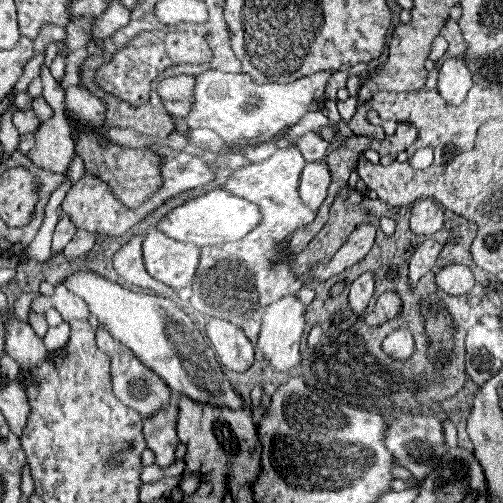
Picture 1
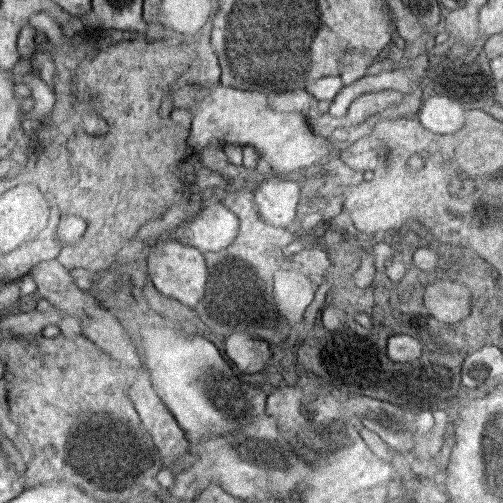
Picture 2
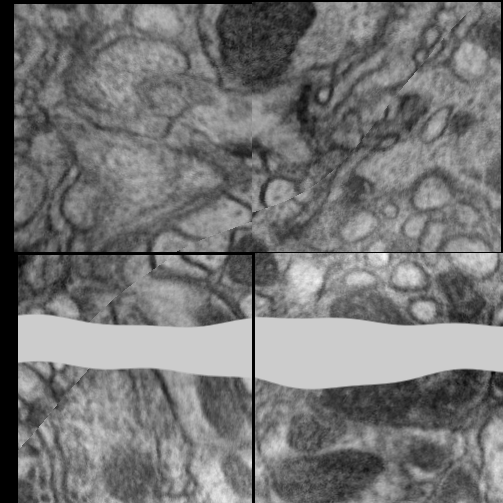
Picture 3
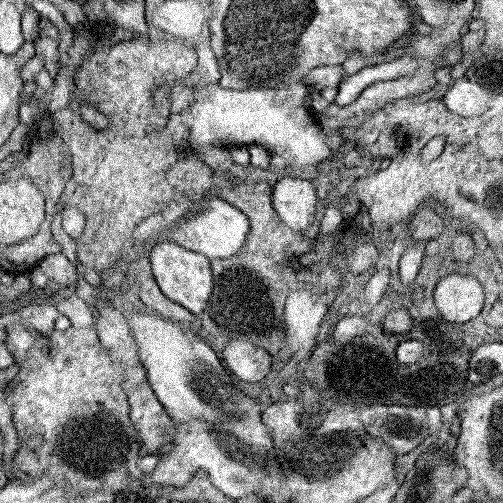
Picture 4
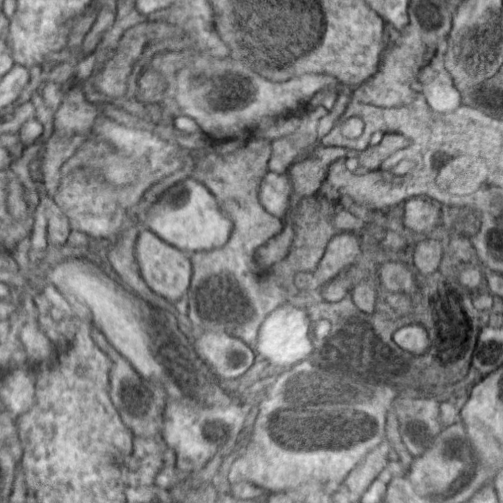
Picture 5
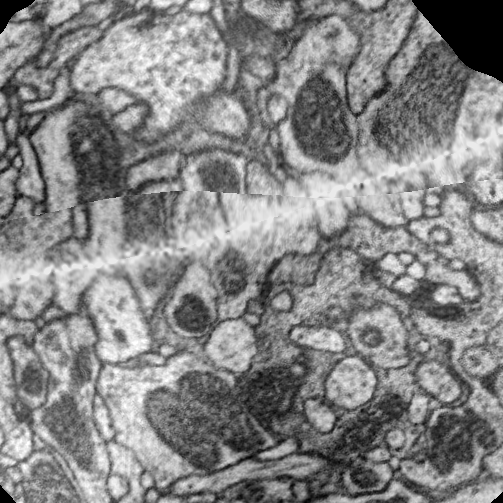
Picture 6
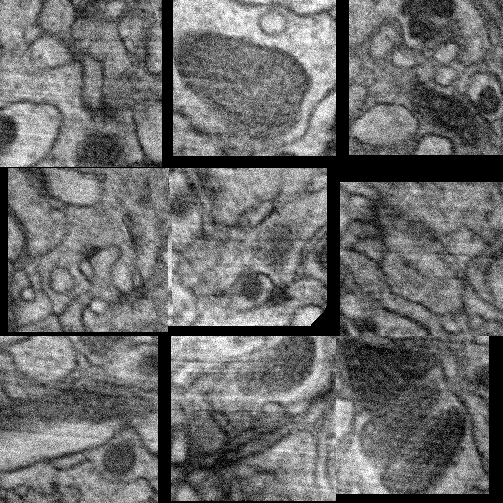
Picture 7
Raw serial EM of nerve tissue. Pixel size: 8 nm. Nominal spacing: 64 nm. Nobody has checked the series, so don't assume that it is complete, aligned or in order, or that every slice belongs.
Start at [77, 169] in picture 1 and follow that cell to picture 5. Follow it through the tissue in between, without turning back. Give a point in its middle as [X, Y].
[92, 148]

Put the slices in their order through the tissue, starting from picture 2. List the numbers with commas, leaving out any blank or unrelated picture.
2, 4, 3, 1, 5, 7, 6

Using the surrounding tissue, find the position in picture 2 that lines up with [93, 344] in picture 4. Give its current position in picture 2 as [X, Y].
[86, 350]

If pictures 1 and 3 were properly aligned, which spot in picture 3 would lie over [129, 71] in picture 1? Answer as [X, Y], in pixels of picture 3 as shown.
[111, 77]

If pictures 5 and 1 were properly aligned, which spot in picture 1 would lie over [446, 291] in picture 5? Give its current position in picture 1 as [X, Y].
[434, 291]

